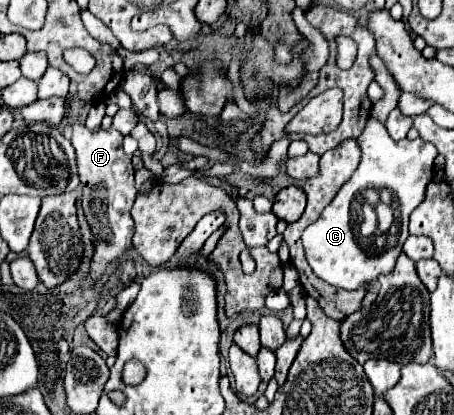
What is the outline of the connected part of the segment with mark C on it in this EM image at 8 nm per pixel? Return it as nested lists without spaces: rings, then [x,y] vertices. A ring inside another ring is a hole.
[[[370,117],[366,121],[366,127],[362,135],[356,139],[362,157],[358,163],[358,169],[354,175],[342,185],[334,201],[328,205],[328,209],[322,211],[322,215],[304,229],[302,233],[302,245],[306,251],[306,259],[312,267],[312,271],[326,283],[338,285],[340,289],[354,291],[364,283],[372,283],[382,273],[390,273],[394,269],[394,263],[398,255],[402,253],[402,245],[408,239],[408,219],[410,213],[424,201],[426,185],[432,181],[434,173],[434,159],[438,155],[436,147],[432,143],[422,141],[420,137],[410,141],[394,141],[386,127]],[[366,189],[390,189],[394,199],[400,207],[400,221],[390,227],[390,231],[382,237],[386,237],[386,243],[364,243],[360,241],[360,223],[364,221],[362,205],[364,205],[364,191]]]

